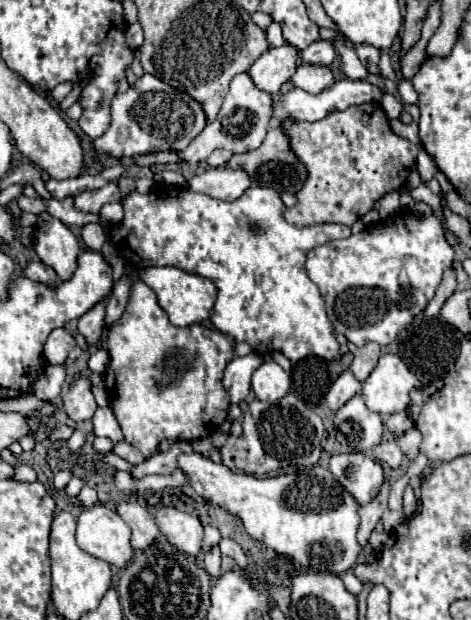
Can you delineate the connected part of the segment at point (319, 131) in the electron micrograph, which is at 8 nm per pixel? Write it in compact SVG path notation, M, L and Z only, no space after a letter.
M378 102L364 104L364 106L352 106L352 110L332 112L322 122L294 122L292 118L284 118L280 122L280 128L284 128L284 132L290 140L292 152L298 156L298 160L308 170L308 178L304 180L300 192L296 192L296 198L298 198L296 206L286 208L286 212L284 212L284 220L298 228L324 224L324 222L352 226L366 212L370 212L372 206L386 192L400 190L406 184L406 180L412 172L412 166L416 164L416 156L418 156L418 148L412 142L396 136L390 130L388 116Z

